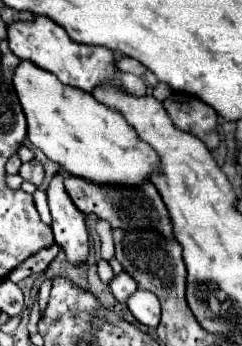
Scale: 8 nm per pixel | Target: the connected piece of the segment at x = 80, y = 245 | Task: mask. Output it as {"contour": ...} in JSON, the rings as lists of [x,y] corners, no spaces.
{"contour":[[[59,172],[49,182],[47,200],[53,216],[51,228],[55,234],[55,242],[63,248],[71,264],[83,264],[89,252],[89,234],[85,228],[85,216],[69,200],[63,176]]]}

